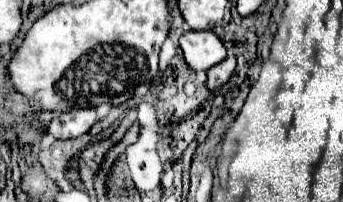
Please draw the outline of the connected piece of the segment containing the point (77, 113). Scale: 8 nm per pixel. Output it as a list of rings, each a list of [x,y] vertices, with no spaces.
[[[87,108],[85,110],[71,110],[71,112],[65,112],[65,114],[53,118],[45,126],[43,136],[51,136],[55,140],[73,140],[73,138],[79,138],[85,132],[89,132],[87,122],[89,122],[89,128],[97,122],[97,116],[93,110],[87,110]]]

